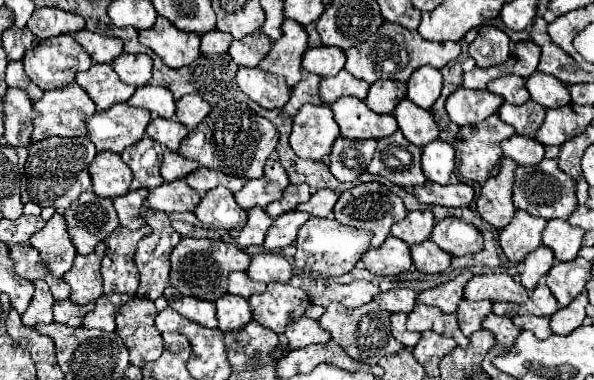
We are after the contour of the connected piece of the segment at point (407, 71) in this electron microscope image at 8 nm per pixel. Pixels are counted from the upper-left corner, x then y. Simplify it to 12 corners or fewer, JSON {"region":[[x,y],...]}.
{"region":[[383,22],[345,50],[345,70],[375,84],[407,82],[417,68],[443,68],[457,42],[429,42]]}

